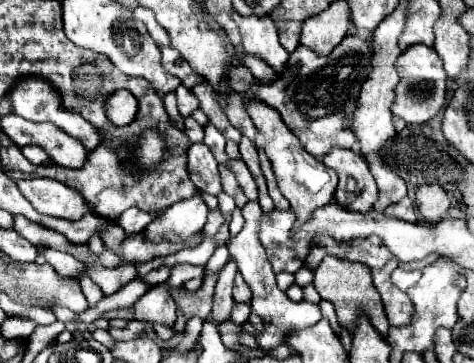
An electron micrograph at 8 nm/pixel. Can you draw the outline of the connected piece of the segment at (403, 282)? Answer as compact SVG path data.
M396 268L396 270L392 272L392 284L396 284L402 292L406 292L408 288L412 288L412 286L418 282L418 278L420 278L420 276L422 276L422 272L420 272L420 270L404 272L404 270Z

